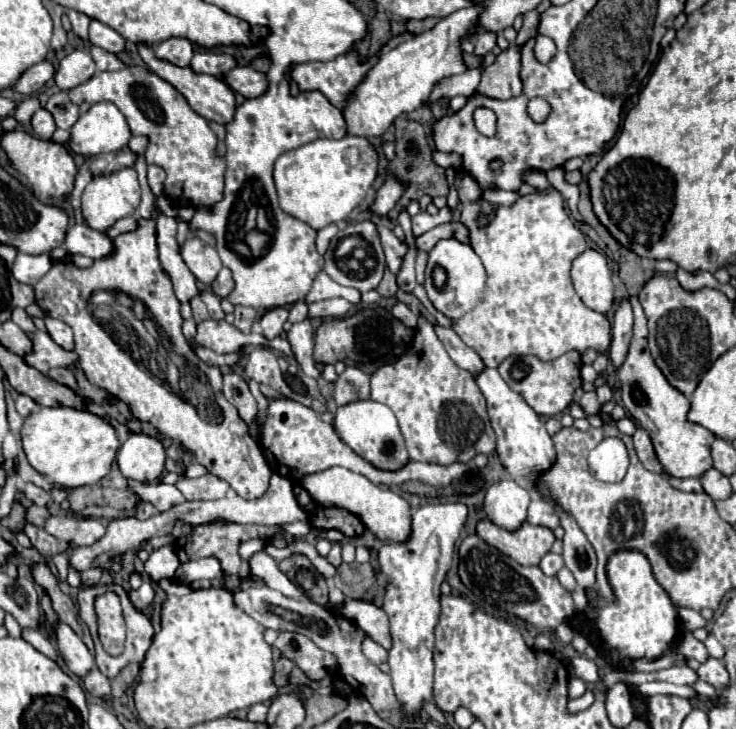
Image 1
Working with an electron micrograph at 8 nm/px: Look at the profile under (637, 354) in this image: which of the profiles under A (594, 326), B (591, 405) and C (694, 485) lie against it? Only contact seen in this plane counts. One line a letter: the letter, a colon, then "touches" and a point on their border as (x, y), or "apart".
A: apart
B: apart
C: touches (684, 478)

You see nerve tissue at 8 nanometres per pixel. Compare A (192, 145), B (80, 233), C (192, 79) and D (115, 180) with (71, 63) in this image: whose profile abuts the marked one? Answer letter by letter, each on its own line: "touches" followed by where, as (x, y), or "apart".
A: touches (82, 83)
B: apart
C: apart
D: apart

